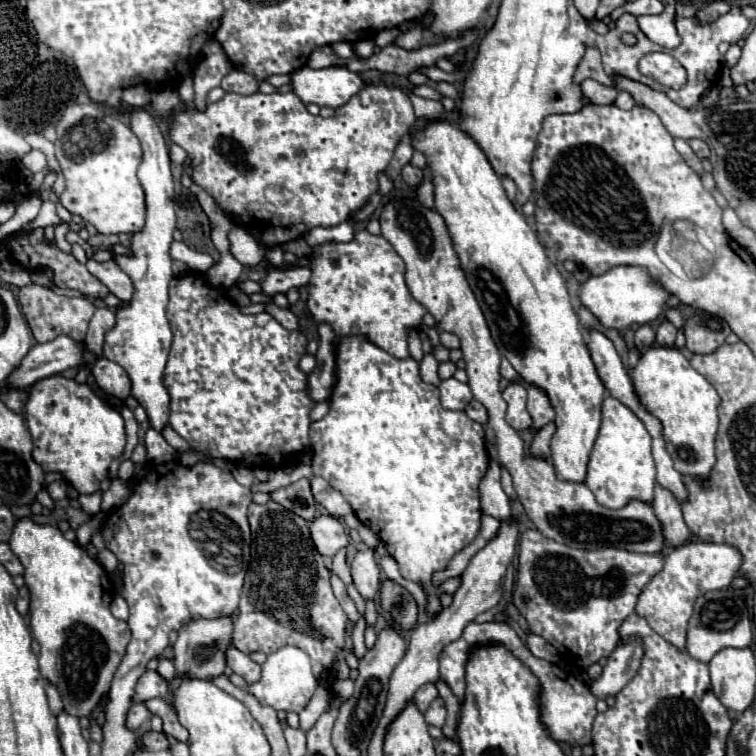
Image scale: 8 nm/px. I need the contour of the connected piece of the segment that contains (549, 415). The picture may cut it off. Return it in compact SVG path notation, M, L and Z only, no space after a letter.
M530 385L530 389L528 389L528 413L532 415L534 429L544 427L556 415L554 407L552 407L548 395L546 395L546 391L536 387L536 385Z

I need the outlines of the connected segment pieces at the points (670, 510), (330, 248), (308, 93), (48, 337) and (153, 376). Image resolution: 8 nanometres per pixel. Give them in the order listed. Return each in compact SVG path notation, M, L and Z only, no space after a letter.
M656 485L652 507L654 513L658 515L658 521L662 523L664 545L670 549L684 545L684 541L690 537L690 531L682 519L682 511L676 497L668 489Z
M366 229L358 231L354 241L350 243L328 243L314 247L312 259L312 277L308 283L308 309L318 323L330 323L336 337L352 337L364 335L370 343L378 345L386 353L404 359L408 357L408 329L422 323L426 309L410 295L404 283L404 261L392 249L392 245L384 237L376 237Z
M302 67L300 71L292 73L292 87L306 105L316 103L318 107L338 109L364 89L364 81L358 73L344 67Z
M28 285L22 287L18 293L18 305L32 329L32 335L38 343L48 343L56 339L58 335L66 335L74 339L80 347L84 347L84 337L88 331L88 321L94 315L94 305L86 297L66 297L66 295L56 295L52 289L46 289L42 285Z
M134 109L130 113L130 127L142 145L142 163L138 167L138 179L146 195L146 227L136 231L130 239L130 255L116 255L114 263L130 277L134 295L128 303L116 309L116 325L106 331L104 357L122 365L132 381L132 395L146 409L150 427L162 431L168 425L170 393L164 385L164 367L168 361L172 331L166 319L168 283L174 277L172 257L168 253L172 233L176 229L174 213L174 181L170 173L170 157L156 119L146 109Z

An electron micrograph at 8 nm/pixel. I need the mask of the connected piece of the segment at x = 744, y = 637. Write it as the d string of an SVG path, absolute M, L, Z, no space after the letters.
M734 589L708 591L694 603L694 613L688 621L686 651L690 657L708 663L720 649L750 647L750 615L742 597Z

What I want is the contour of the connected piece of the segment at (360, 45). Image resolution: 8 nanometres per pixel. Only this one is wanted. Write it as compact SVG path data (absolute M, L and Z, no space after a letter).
M373 40L358 41L355 43L355 51L359 59L366 59L374 53L375 43Z

